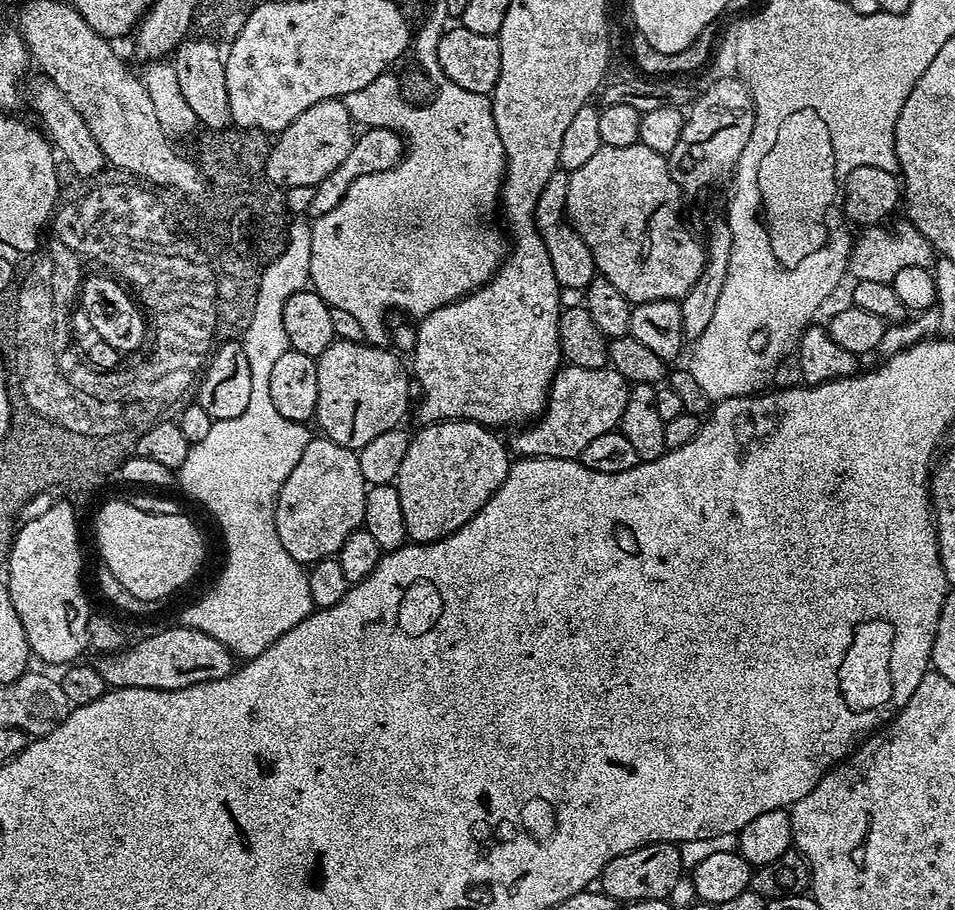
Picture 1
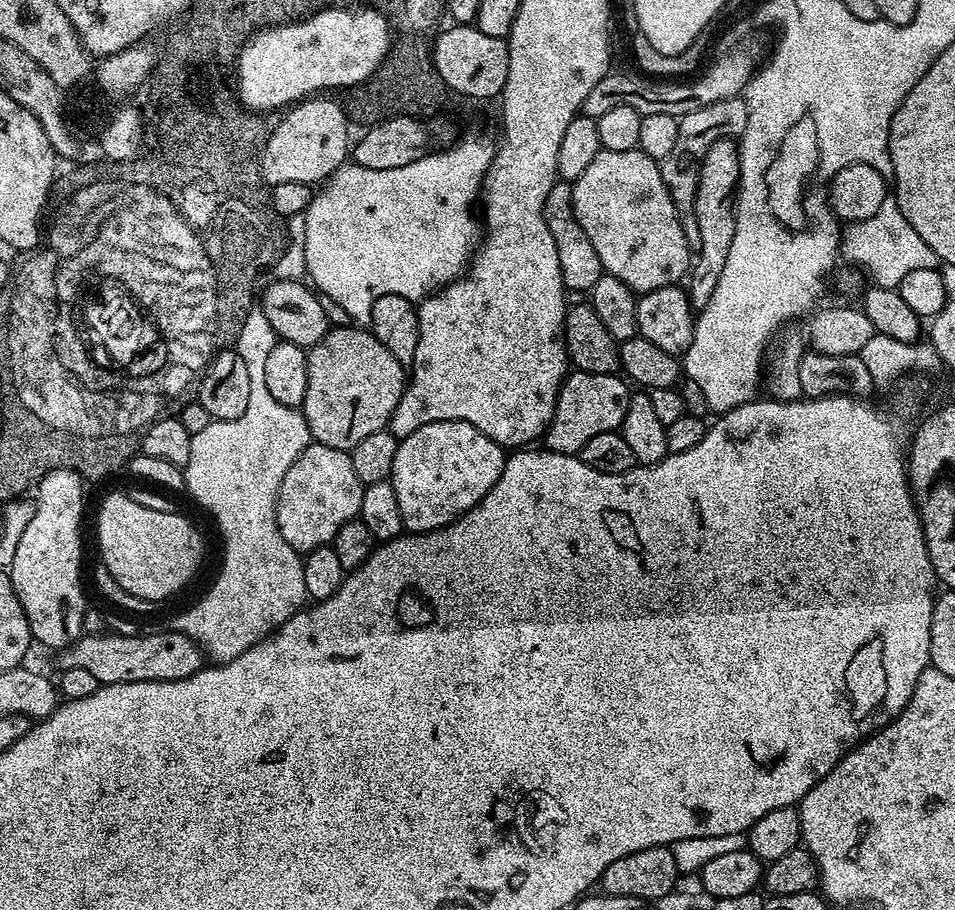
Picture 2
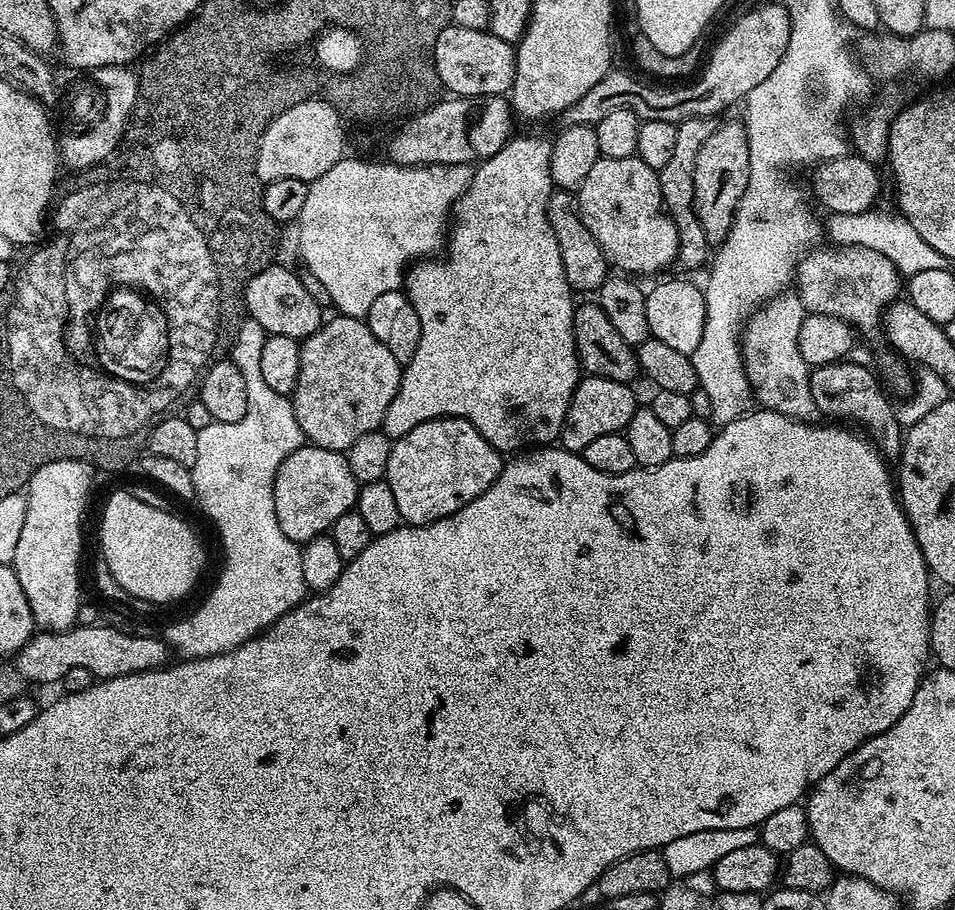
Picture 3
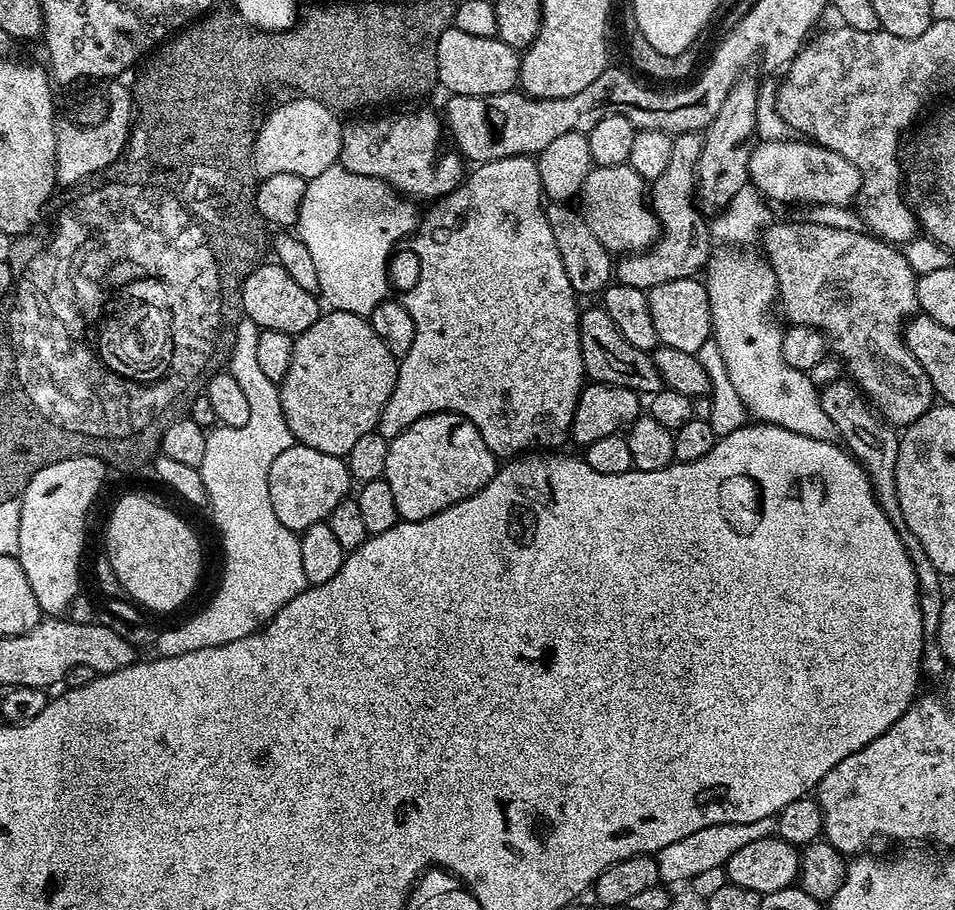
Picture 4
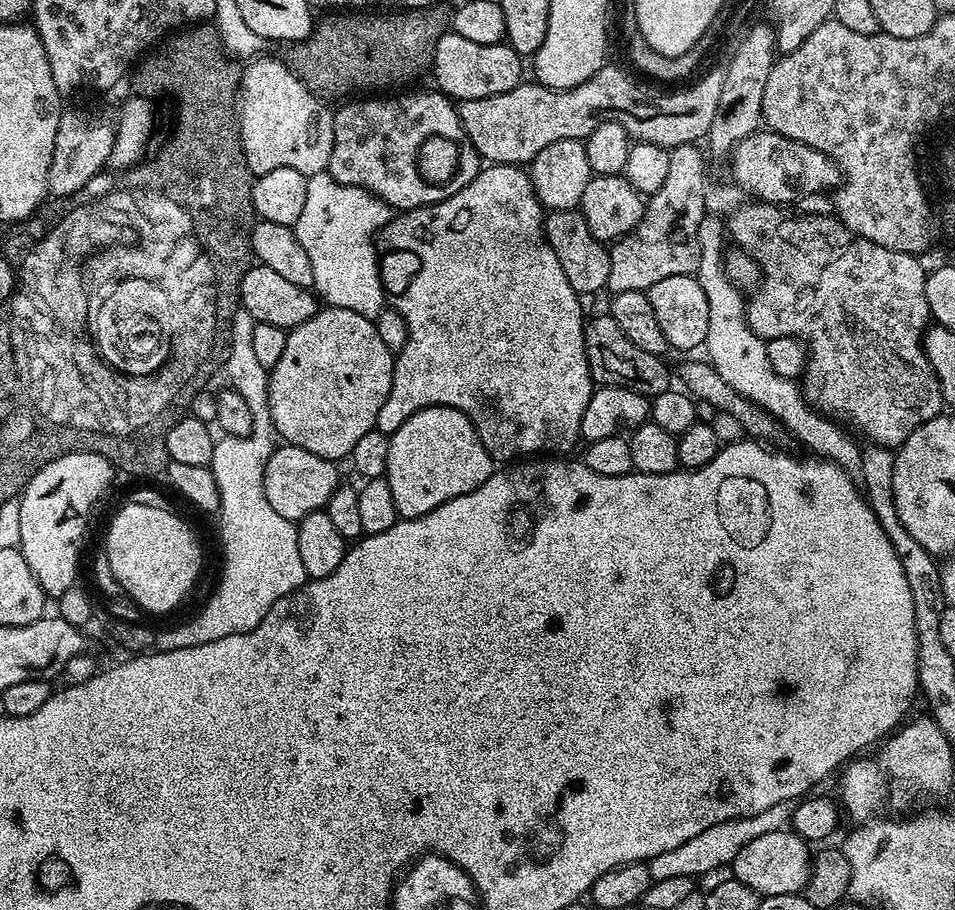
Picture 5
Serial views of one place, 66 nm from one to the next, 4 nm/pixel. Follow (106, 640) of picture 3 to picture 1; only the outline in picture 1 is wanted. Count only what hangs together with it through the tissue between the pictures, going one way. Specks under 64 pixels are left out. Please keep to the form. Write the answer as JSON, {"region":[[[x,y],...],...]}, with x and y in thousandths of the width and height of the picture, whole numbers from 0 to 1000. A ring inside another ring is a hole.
{"region":[[[192,688],[172,690],[164,699],[155,699],[143,708],[106,720],[98,733],[107,741],[114,757],[156,756],[157,758],[191,758],[228,745],[237,745],[245,733],[243,715],[228,701]]]}

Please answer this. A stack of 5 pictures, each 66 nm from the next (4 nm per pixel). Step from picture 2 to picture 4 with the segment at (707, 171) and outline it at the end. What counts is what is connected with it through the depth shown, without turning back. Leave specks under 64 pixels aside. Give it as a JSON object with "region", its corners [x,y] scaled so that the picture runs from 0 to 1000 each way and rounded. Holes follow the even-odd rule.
{"region":[[[776,86],[756,112],[756,121],[737,142],[735,169],[729,179],[729,209],[731,220],[738,230],[757,231],[769,216],[784,205],[783,179],[787,173],[788,159],[783,153],[792,149],[792,126],[797,98],[784,86]]]}

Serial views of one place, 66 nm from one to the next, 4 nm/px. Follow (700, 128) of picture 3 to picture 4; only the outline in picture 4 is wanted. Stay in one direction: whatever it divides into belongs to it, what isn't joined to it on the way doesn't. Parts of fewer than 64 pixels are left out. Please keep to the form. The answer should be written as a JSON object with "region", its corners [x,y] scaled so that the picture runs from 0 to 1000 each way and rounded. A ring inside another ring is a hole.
{"region":[[[714,145],[705,153],[697,187],[694,191],[689,191],[689,196],[681,202],[683,232],[691,245],[690,260],[682,273],[654,280],[650,285],[653,287],[644,291],[643,303],[648,311],[677,319],[693,310],[728,304],[738,298],[748,264],[741,260],[742,243],[740,246],[733,238],[729,209],[729,179],[735,169],[736,159],[737,152],[732,145]]]}

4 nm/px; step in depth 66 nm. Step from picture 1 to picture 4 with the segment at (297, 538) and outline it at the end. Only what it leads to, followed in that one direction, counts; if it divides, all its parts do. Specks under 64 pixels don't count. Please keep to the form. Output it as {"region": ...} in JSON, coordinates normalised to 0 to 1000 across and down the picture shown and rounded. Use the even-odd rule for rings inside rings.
{"region":[[[307,486],[283,511],[283,556],[287,556],[287,565],[291,565],[291,574],[295,574],[295,578],[313,587],[325,578],[340,575],[350,556],[365,544],[364,535],[370,535],[370,532],[364,511],[357,502],[337,499],[337,495]]]}

